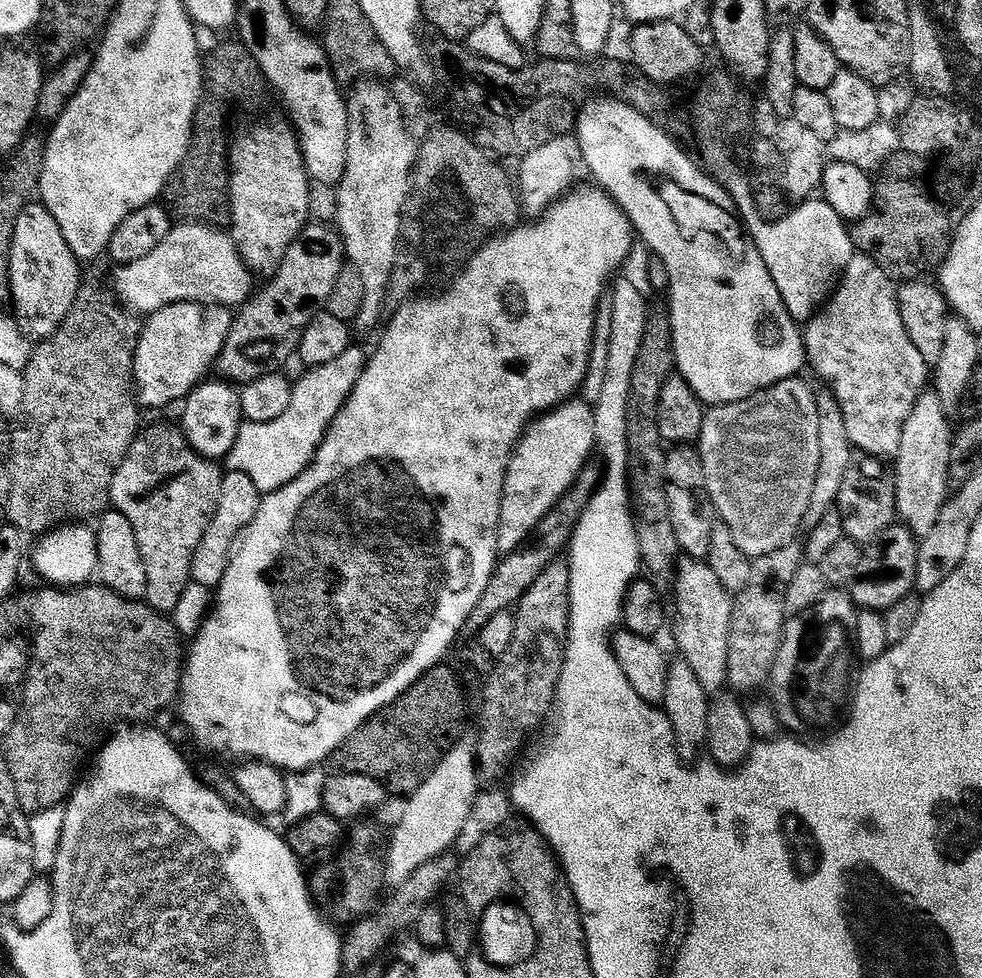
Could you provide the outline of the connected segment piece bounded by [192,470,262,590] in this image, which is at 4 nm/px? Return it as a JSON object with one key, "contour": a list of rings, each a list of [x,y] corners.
{"contour":[[[231,470],[224,472],[222,478],[222,494],[218,498],[218,510],[194,554],[192,563],[192,583],[198,586],[206,586],[209,590],[219,588],[222,578],[226,574],[228,556],[232,552],[234,542],[246,526],[254,522],[254,518],[260,509],[262,494],[258,486],[254,486],[254,481],[246,474]]]}

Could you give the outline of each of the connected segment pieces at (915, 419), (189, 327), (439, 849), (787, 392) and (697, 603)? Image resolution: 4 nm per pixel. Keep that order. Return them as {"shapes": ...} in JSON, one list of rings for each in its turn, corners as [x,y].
{"shapes":[[[[935,391],[920,393],[918,402],[902,426],[901,442],[894,457],[894,483],[896,513],[901,523],[912,535],[923,540],[927,537],[942,507],[950,496],[948,487],[948,463],[952,453],[953,429],[948,429],[946,409]]],[[[171,304],[151,313],[140,329],[140,341],[136,347],[132,371],[138,385],[139,403],[145,409],[164,408],[175,400],[180,402],[187,398],[196,389],[196,385],[213,371],[216,359],[222,354],[222,346],[226,346],[233,319],[233,309],[223,304]]],[[[457,742],[451,750],[442,758],[440,765],[433,770],[430,778],[422,782],[422,786],[414,795],[407,797],[404,813],[400,816],[400,821],[396,824],[396,829],[392,832],[392,841],[388,844],[388,856],[383,861],[384,882],[389,889],[395,889],[400,884],[418,870],[418,866],[426,866],[434,858],[445,855],[457,843],[462,828],[466,823],[466,818],[470,815],[470,810],[475,804],[476,797],[482,788],[482,780],[478,775],[478,761],[476,750],[471,743]]],[[[800,378],[783,380],[770,386],[766,391],[746,398],[737,404],[717,404],[709,407],[704,414],[698,441],[698,451],[704,471],[704,490],[711,507],[712,504],[716,507],[715,515],[718,517],[719,523],[728,527],[730,534],[734,534],[734,542],[738,542],[738,550],[742,550],[742,554],[746,554],[750,558],[771,554],[784,544],[793,541],[796,538],[796,531],[800,528],[800,523],[809,515],[810,494],[813,493],[814,478],[818,478],[818,458],[820,457],[818,454],[818,410],[814,395],[812,396],[811,390],[802,381],[803,379]]],[[[687,558],[681,559],[679,564],[677,565],[677,573],[674,577],[674,589],[676,588],[676,614],[678,616],[676,620],[676,642],[678,644],[678,648],[680,650],[679,655],[681,659],[683,659],[694,674],[696,674],[696,678],[703,690],[707,693],[707,695],[714,696],[718,693],[721,693],[725,686],[727,685],[727,658],[728,658],[728,633],[730,629],[730,618],[731,618],[731,610],[733,605],[733,599],[731,595],[727,593],[720,582],[718,582],[718,578],[714,575],[714,570],[707,564],[707,561],[700,560],[689,560]]]]}

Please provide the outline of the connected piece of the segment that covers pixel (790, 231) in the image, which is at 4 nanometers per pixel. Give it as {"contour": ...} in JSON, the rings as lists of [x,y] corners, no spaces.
{"contour":[[[822,198],[801,201],[776,223],[759,218],[751,199],[746,200],[745,209],[738,215],[749,241],[770,270],[787,312],[796,323],[808,323],[829,299],[837,277],[856,255],[847,223]]]}

